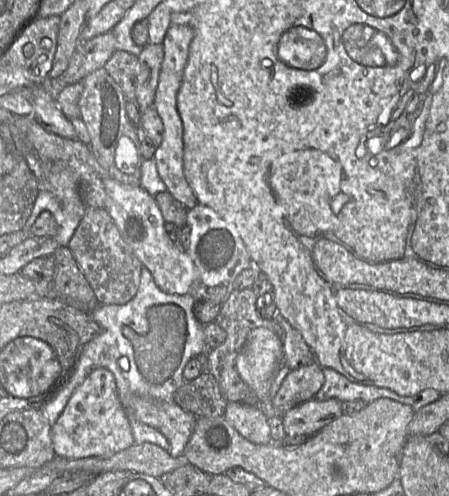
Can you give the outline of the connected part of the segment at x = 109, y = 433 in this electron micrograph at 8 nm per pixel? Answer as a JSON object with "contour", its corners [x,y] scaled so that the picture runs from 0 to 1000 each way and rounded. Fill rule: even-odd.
{"contour":[[[214,742],[174,778],[116,857],[116,893],[125,919],[156,925],[245,919],[298,895],[292,857],[247,748]]]}

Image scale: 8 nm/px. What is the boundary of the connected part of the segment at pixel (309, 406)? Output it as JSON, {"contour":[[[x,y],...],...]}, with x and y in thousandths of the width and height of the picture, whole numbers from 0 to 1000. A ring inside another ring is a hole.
{"contour":[[[746,802],[724,808],[693,804],[670,813],[628,841],[633,867],[646,881],[699,877],[764,837],[759,815]]]}

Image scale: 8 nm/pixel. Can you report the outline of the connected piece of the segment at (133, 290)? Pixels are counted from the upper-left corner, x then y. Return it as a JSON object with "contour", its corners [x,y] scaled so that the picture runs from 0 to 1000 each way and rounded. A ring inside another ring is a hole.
{"contour":[[[234,419],[192,421],[151,498],[220,613],[281,613],[303,595],[318,536]]]}

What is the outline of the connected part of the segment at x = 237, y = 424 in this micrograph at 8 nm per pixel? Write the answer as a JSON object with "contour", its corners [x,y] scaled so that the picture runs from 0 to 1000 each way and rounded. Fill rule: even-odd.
{"contour":[[[506,813],[501,845],[550,887],[590,897],[606,889],[597,843],[579,817]]]}

